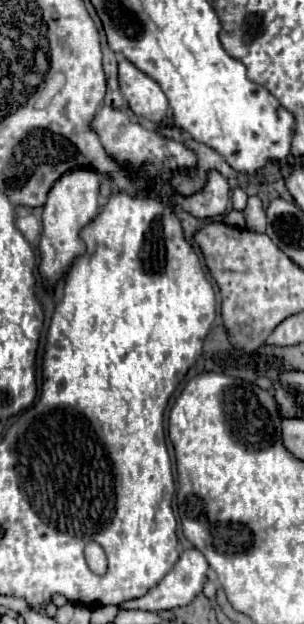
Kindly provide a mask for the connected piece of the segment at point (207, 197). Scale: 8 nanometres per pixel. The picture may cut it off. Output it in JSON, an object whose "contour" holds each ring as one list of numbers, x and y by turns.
{"contour":[[212,170,208,174,208,184,202,192,198,192,196,196,190,198,180,198,176,194,172,194,172,202,182,204,184,210,188,210,190,214,194,214,200,220,210,220,214,216,224,216,226,208,228,208,228,200,230,200,230,186,226,182,226,178]]}

